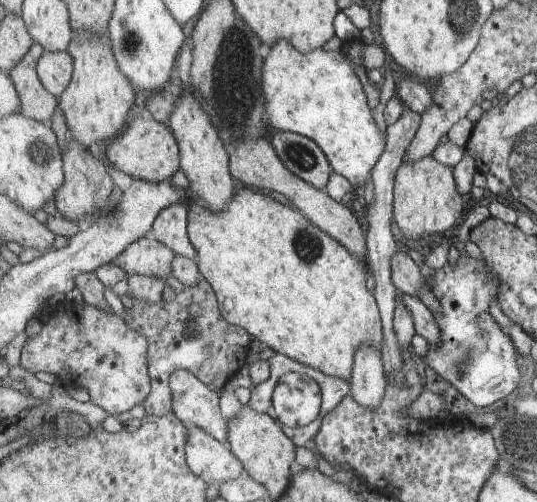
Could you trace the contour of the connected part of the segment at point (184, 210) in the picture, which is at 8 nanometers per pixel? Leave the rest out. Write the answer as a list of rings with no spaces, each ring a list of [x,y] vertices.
[[[181,201],[166,207],[157,216],[152,231],[155,237],[168,245],[176,255],[198,259],[197,248],[188,232],[188,202]]]

